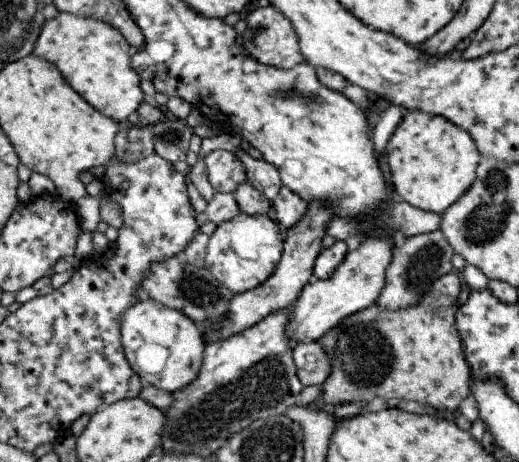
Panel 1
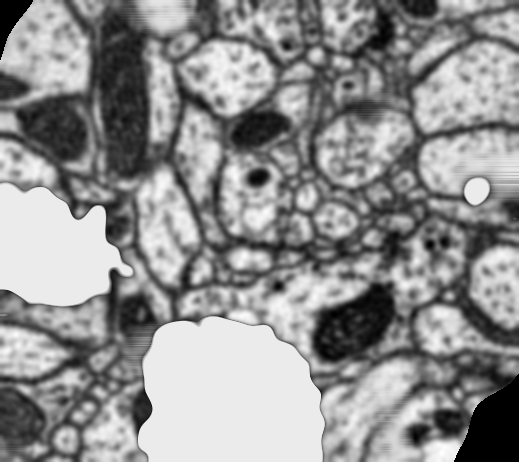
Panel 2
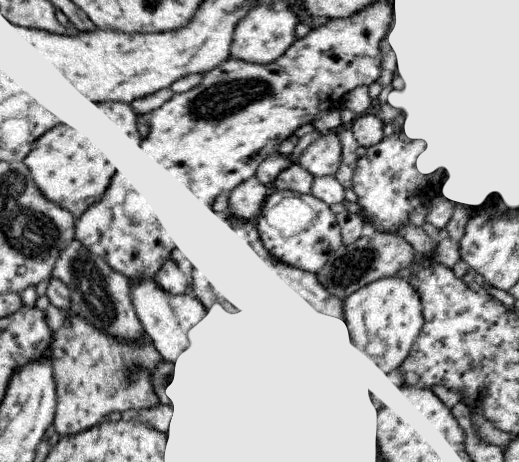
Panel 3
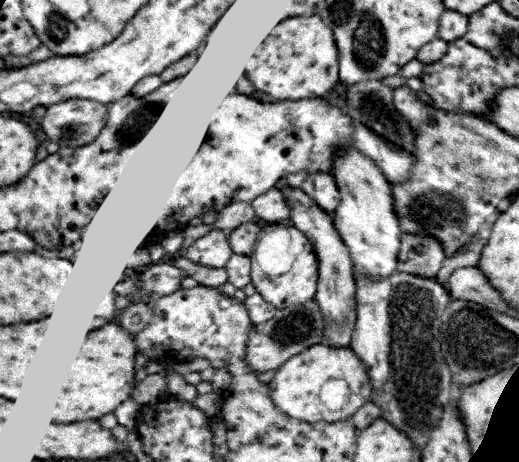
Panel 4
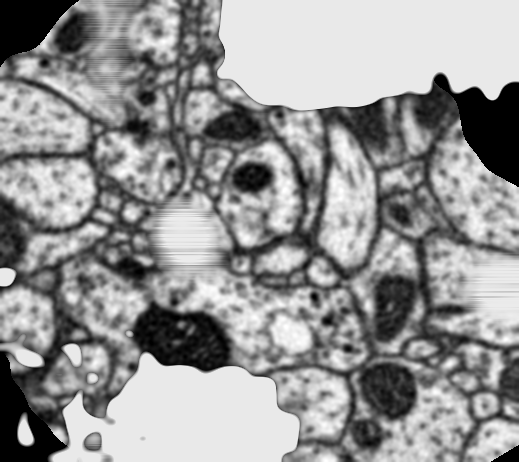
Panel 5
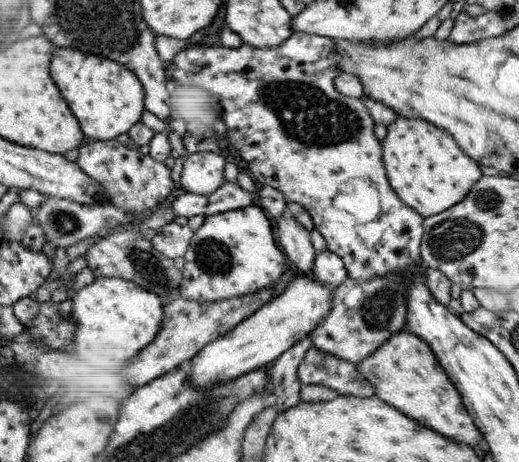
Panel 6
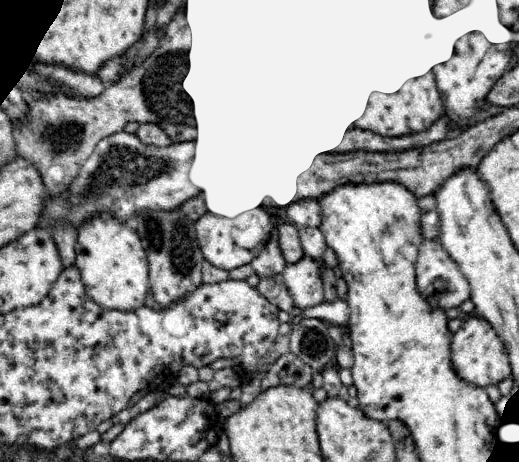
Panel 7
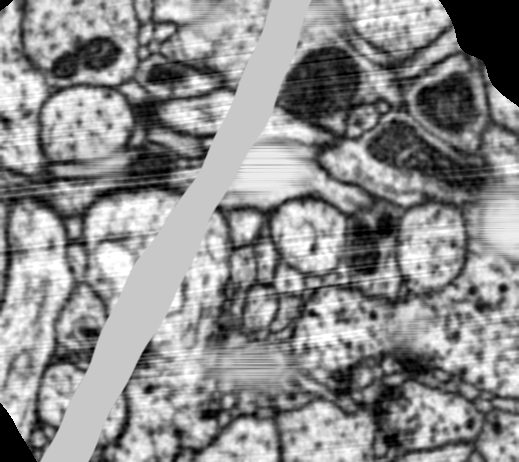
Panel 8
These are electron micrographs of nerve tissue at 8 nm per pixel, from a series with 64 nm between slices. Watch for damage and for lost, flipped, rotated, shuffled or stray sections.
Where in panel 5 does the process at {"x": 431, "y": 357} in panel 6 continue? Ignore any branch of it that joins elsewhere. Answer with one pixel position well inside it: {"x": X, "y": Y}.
{"x": 463, "y": 276}

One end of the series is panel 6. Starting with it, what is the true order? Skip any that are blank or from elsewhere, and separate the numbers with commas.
6, 5, 2, 3, 4, 1, 8, 7

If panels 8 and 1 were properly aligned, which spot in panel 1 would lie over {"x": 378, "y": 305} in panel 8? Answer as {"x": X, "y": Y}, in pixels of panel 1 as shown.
{"x": 153, "y": 271}

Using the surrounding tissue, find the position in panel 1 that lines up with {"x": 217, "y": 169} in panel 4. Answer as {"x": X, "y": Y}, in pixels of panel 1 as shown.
{"x": 295, "y": 141}

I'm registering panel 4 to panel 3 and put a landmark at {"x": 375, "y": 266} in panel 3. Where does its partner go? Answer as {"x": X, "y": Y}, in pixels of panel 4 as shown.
{"x": 271, "y": 355}

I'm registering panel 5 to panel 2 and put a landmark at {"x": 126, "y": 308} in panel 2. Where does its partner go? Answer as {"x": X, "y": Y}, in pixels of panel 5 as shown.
{"x": 401, "y": 295}

